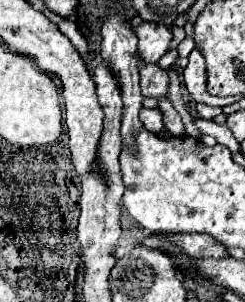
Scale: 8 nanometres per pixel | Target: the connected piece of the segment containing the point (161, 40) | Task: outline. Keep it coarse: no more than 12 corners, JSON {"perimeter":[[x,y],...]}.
{"perimeter":[[133,25],[143,63],[159,61],[169,43],[171,27]]}

